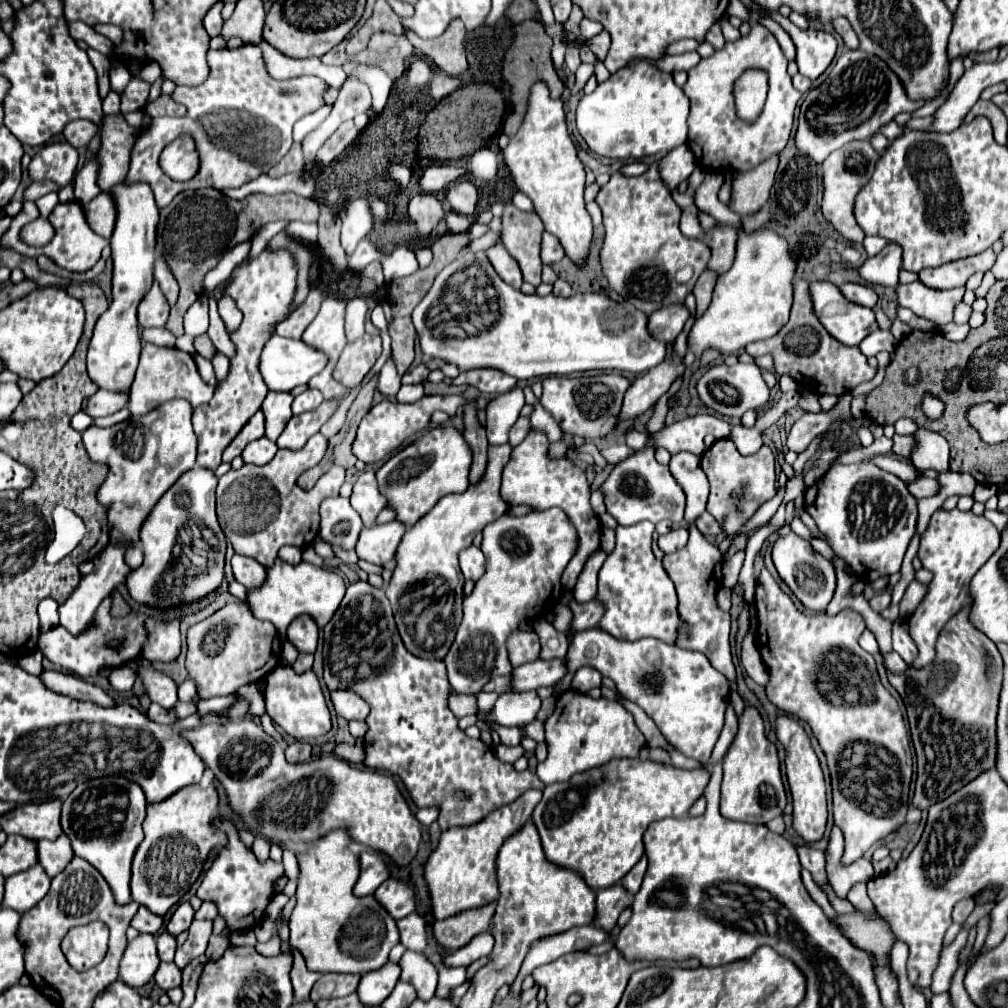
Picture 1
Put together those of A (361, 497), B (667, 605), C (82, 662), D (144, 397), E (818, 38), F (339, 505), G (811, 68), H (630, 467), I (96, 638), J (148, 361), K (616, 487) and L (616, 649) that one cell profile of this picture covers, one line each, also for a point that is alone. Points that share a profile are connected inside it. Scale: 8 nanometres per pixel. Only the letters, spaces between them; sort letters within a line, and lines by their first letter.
A
B
C I
D J
E G
F
H K
L

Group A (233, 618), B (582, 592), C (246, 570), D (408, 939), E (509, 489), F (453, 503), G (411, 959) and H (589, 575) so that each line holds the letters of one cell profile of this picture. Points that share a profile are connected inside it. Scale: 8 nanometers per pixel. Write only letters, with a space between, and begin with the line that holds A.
A
B H
C
D
E
F
G

